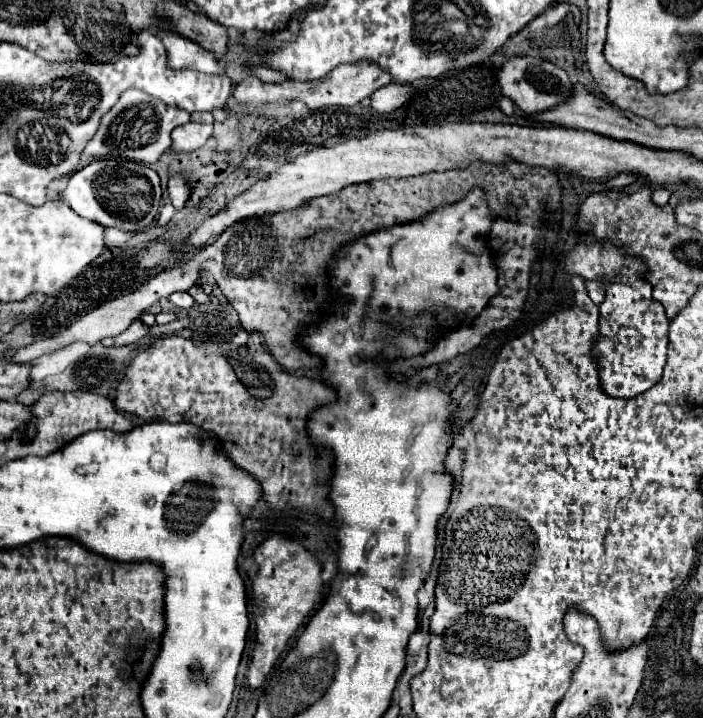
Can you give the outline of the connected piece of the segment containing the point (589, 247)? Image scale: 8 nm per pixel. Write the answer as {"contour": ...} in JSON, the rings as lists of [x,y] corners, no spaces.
{"contour":[[[612,241],[574,243],[566,257],[566,273],[580,275],[586,281],[602,281],[604,301],[600,303],[602,325],[600,341],[594,343],[602,387],[612,397],[636,397],[650,389],[662,377],[668,347],[668,317],[662,303],[652,299],[650,281],[646,281],[646,263],[626,253],[626,245]]]}

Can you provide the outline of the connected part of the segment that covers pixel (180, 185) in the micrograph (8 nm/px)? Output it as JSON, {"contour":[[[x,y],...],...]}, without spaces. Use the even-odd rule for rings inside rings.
{"contour":[[[174,175],[168,181],[168,197],[176,209],[182,209],[186,199],[190,197],[190,185],[182,175]]]}

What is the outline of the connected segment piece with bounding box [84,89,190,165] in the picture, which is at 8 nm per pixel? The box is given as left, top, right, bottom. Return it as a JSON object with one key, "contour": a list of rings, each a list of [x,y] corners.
{"contour":[[[128,89],[120,95],[118,103],[102,117],[98,135],[90,139],[90,143],[84,149],[84,155],[94,157],[94,159],[108,157],[108,155],[120,155],[126,159],[134,159],[138,163],[154,165],[160,159],[160,155],[170,149],[172,129],[188,121],[190,121],[190,113],[178,107],[168,107],[144,91]]]}

